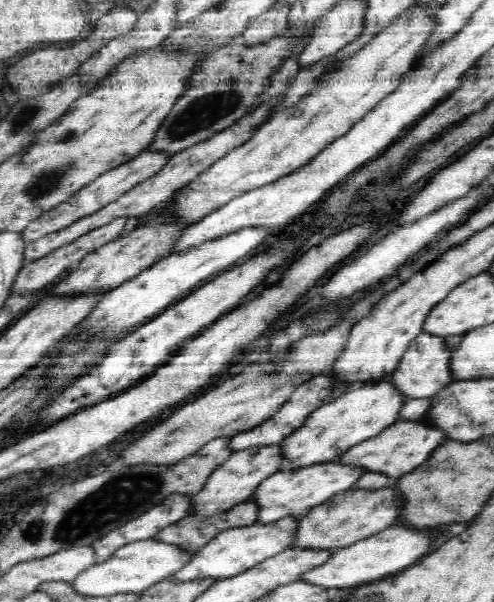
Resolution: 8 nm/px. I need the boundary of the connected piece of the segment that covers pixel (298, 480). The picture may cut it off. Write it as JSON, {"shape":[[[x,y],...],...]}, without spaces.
{"shape":[[[317,463],[300,469],[285,468],[273,475],[266,476],[254,489],[249,501],[258,506],[256,523],[273,523],[281,518],[302,517],[312,507],[327,501],[333,495],[353,489],[364,471],[355,466],[342,463]]]}

